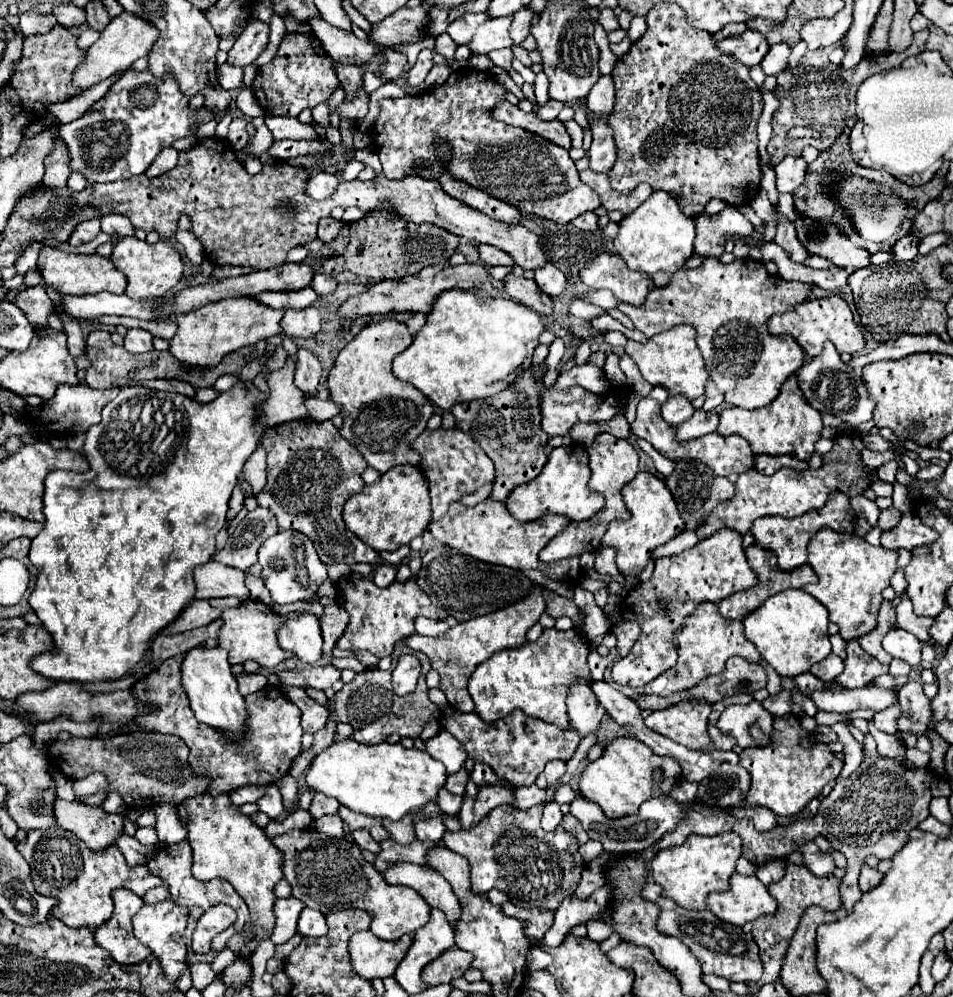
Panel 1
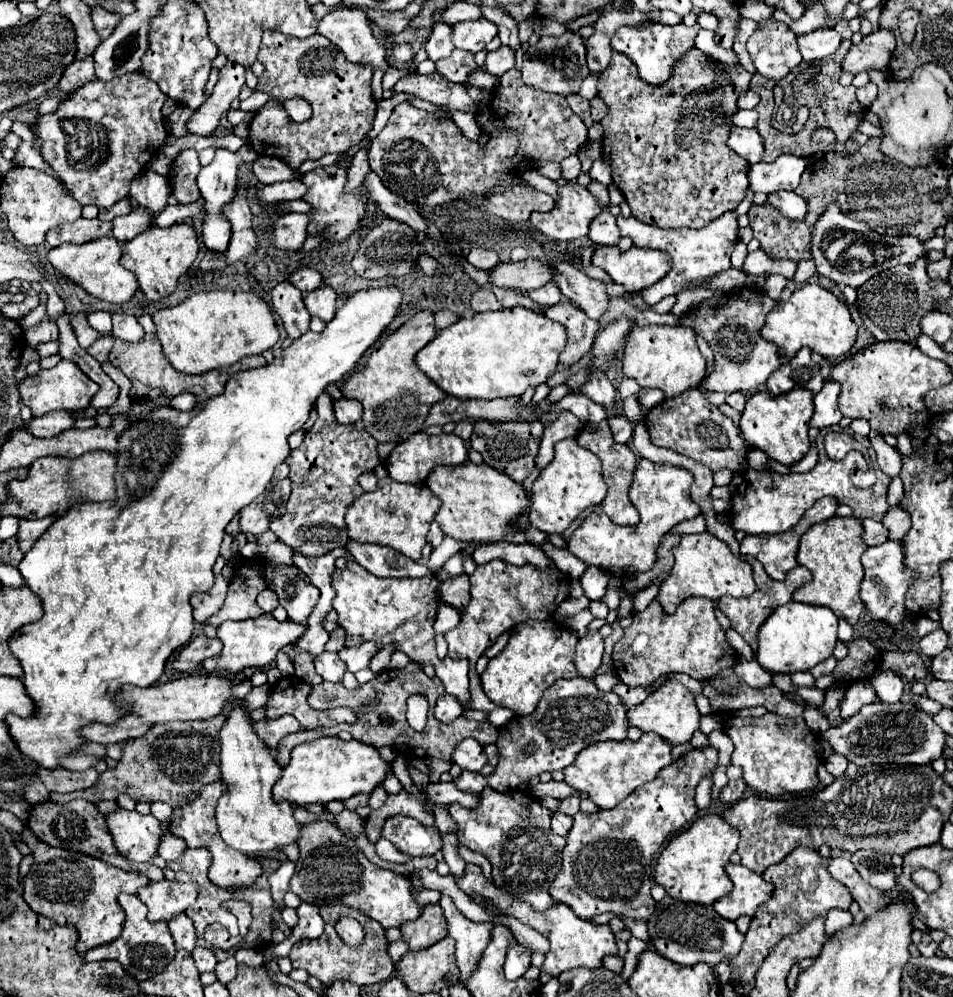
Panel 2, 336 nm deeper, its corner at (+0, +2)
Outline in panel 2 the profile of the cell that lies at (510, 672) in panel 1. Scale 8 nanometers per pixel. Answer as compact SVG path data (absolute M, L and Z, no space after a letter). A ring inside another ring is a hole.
M528 620L514 626L506 648L488 662L484 674L480 676L486 696L494 704L506 706L516 714L532 714L542 698L542 692L550 684L558 678L578 676L574 666L576 642L578 638L556 620Z

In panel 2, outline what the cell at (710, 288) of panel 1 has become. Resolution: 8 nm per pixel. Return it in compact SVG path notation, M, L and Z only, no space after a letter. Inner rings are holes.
M742 288L730 294L724 294L718 300L706 300L694 306L682 324L692 326L704 340L710 344L714 352L714 368L710 376L706 376L700 384L704 392L756 392L760 390L768 376L780 366L778 348L766 342L760 336L760 328L764 326L766 314L774 308L774 302L764 290L760 288Z

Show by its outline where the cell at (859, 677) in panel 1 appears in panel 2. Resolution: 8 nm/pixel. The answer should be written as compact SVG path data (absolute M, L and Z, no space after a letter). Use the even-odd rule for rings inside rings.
M868 682L854 684L854 688L848 688L846 694L844 694L844 700L842 700L842 706L840 706L840 718L848 720L850 716L858 714L862 706L876 702L876 698L878 696L874 696L874 690L870 688Z

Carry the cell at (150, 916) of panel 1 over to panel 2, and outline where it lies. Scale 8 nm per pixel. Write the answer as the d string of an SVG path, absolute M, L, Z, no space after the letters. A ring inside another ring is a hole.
M176 880L150 882L138 890L138 898L148 906L150 922L168 922L174 914L188 910L198 896L196 884L182 884Z

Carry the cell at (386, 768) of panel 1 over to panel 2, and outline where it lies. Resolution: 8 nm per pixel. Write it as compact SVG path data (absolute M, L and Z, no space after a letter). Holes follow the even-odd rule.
M318 738L314 742L300 744L292 750L288 766L282 768L282 778L274 784L272 796L274 802L290 802L298 806L306 804L328 804L332 800L348 800L358 792L370 794L376 784L380 784L390 768L378 756L374 746L350 740L344 742L340 738Z

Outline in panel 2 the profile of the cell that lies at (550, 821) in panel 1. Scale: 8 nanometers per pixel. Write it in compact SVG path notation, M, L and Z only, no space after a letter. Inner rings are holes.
M554 812L552 816L552 832L558 836L566 836L572 828L572 816L566 816L562 812Z

